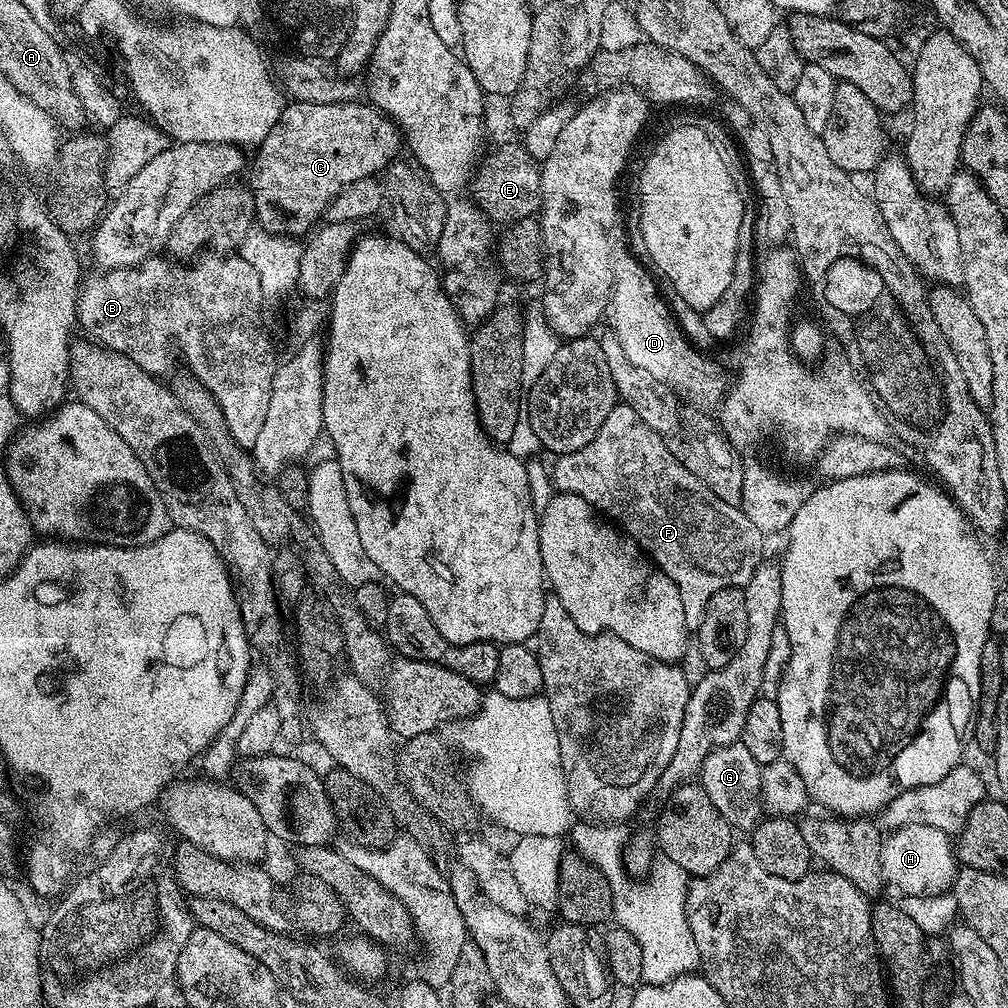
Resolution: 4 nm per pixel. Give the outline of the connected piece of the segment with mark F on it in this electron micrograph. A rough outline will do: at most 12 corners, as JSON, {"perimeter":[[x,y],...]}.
{"perimeter":[[617,402],[551,472],[678,586],[690,630],[765,533]]}

